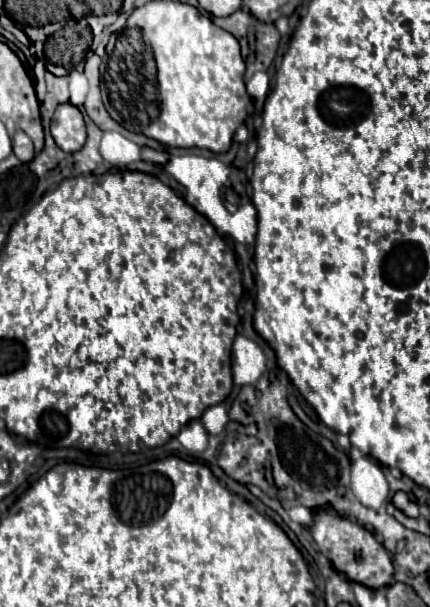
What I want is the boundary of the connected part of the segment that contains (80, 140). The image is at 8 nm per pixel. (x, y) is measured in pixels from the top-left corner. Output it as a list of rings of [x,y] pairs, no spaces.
[[[61,104],[51,118],[51,136],[65,152],[79,152],[85,144],[83,114],[73,104]]]

